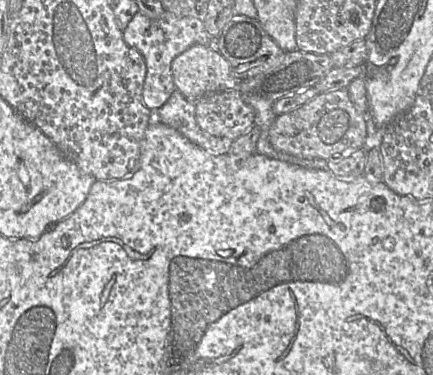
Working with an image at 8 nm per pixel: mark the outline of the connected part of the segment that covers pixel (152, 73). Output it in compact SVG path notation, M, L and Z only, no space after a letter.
M139 11L122 32L124 41L135 48L146 62L147 73L142 99L147 108L153 112L161 108L175 91L171 69L173 60L191 46L215 47L216 43L216 39L208 33L200 18L176 16L167 11L160 19L151 19Z

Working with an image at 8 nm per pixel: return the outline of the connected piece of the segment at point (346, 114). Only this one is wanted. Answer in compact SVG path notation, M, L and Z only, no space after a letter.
M344 88L318 93L307 103L277 116L269 129L269 142L279 152L327 161L362 148L367 131L368 116L357 110Z

